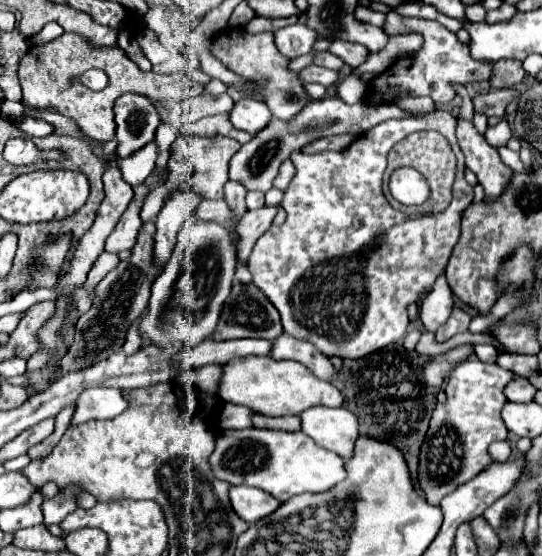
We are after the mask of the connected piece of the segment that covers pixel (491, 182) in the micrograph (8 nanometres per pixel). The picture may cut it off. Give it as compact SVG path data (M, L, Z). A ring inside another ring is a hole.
M458 120L456 136L466 156L466 166L478 176L478 182L484 186L484 200L494 202L506 190L514 172L502 164L498 150L492 148L484 136L476 132L472 122Z

